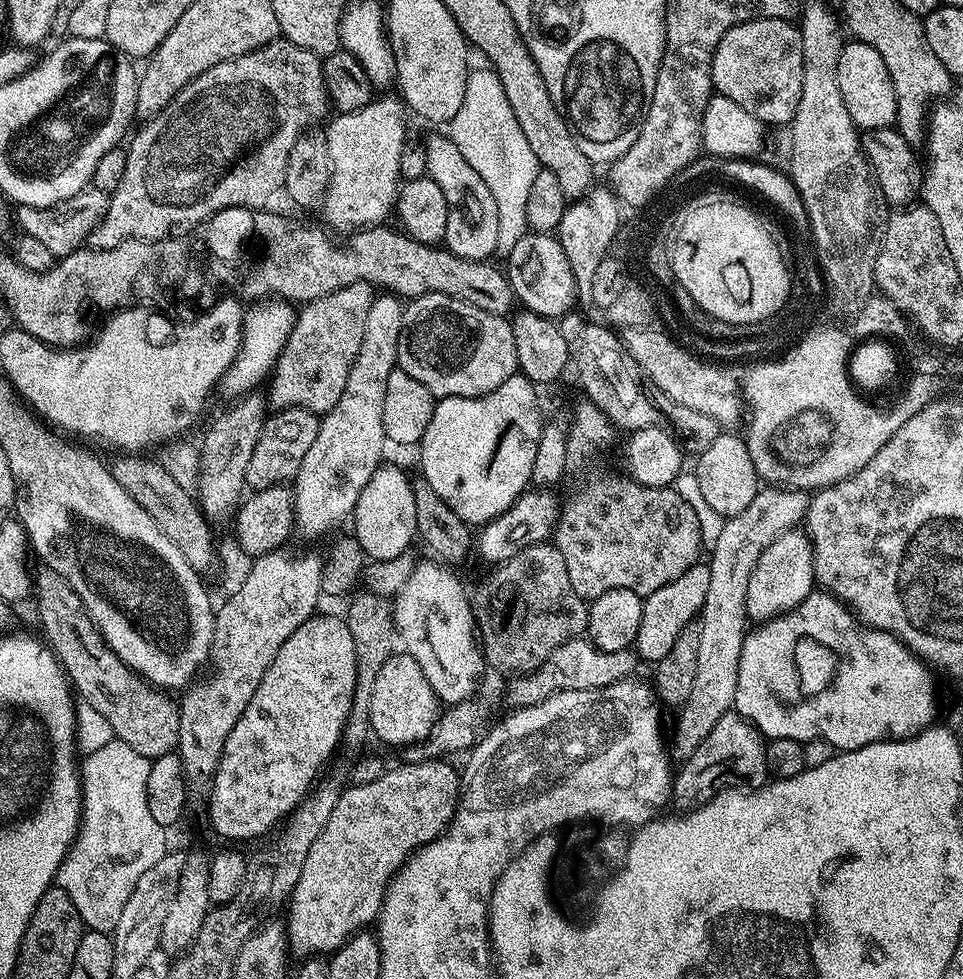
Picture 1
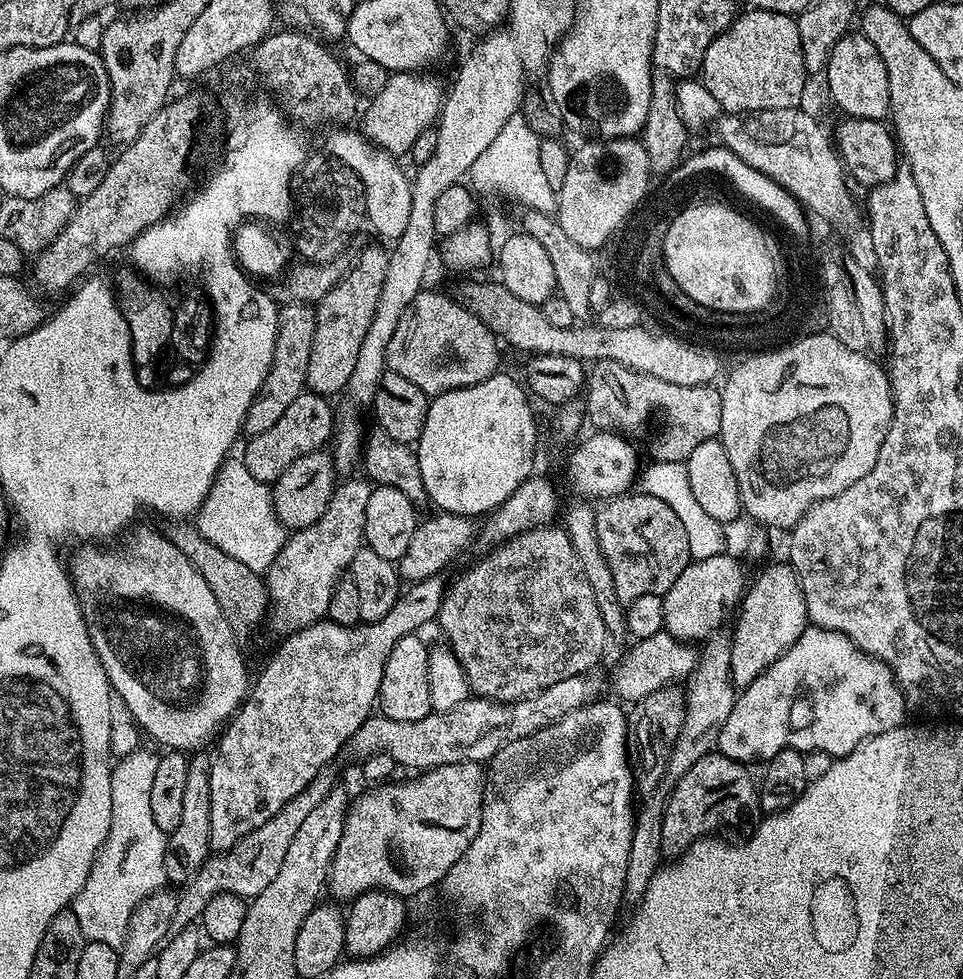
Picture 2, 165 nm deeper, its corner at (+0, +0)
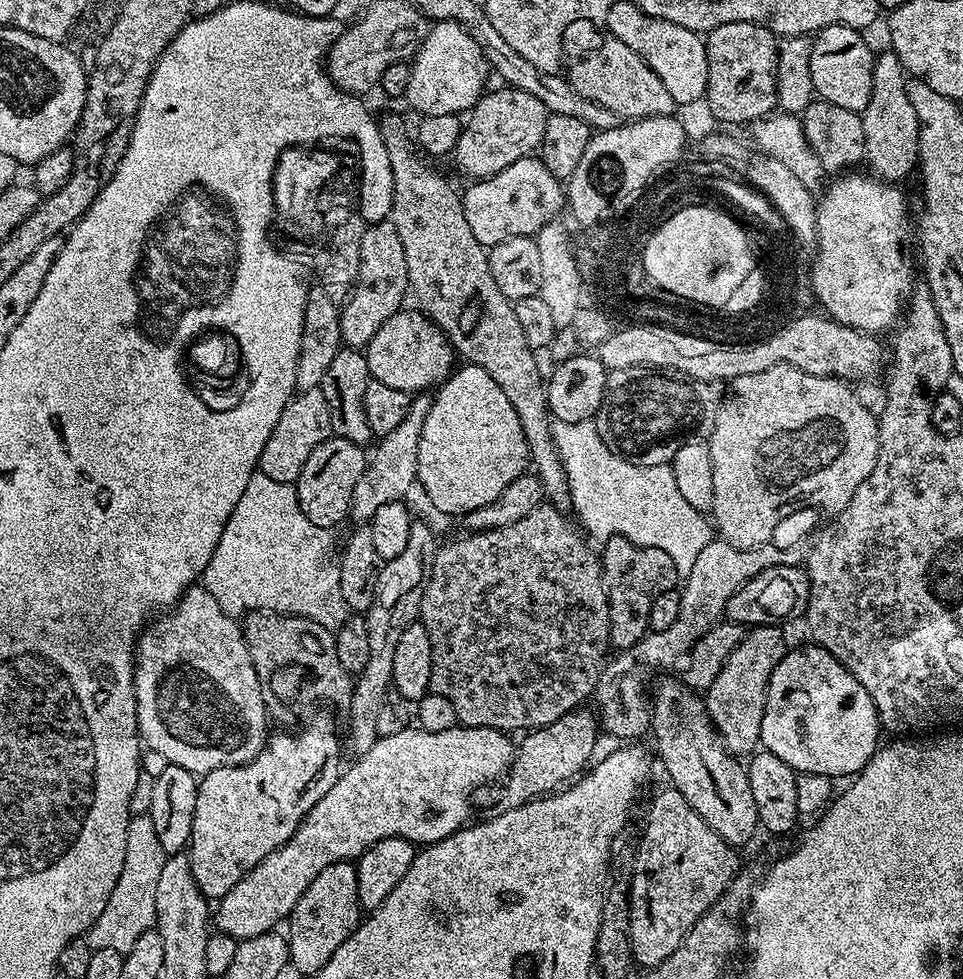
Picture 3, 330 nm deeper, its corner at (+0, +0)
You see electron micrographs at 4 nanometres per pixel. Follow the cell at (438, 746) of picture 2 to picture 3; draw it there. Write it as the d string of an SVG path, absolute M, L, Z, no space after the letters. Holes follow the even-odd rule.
M719 538L709 540L707 546L702 549L702 554L698 554L698 559L694 562L690 574L683 577L682 587L679 589L678 622L674 622L674 626L670 626L670 630L662 630L661 632L649 631L648 635L639 644L635 645L634 652L637 652L637 661L631 656L633 654L631 651L624 650L617 655L620 656L617 660L609 659L605 663L604 671L600 674L600 681L596 683L596 691L594 693L594 701L596 700L597 706L600 707L598 720L602 725L603 731L605 728L610 735L617 736L620 739L617 741L620 742L636 742L639 741L636 740L639 736L647 737L652 726L652 709L649 697L646 695L646 688L644 692L644 676L640 673L640 664L645 664L648 668L672 668L677 663L677 667L687 657L688 651L724 616L724 608L730 602L730 598L734 598L736 591L751 576L762 574L762 570L766 570L770 566L778 566L779 564L803 565L807 557L808 548L803 543L784 549L779 549L778 546L771 542L764 544L760 548L736 548Z

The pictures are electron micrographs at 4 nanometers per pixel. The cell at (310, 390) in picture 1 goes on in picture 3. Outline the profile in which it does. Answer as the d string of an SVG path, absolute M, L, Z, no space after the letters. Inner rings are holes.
M391 219L378 220L367 225L362 234L361 262L358 283L348 293L348 299L340 308L340 339L347 347L367 349L370 338L378 334L378 326L386 322L395 312L401 311L404 295L409 295L408 271L406 270L406 254L402 251L402 238L398 238L398 230L394 230Z

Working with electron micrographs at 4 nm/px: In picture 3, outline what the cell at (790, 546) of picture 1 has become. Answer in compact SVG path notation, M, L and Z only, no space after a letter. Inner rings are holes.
M776 626L749 627L744 633L744 639L738 646L734 646L730 658L726 658L718 678L714 678L714 682L706 689L706 703L712 724L728 751L733 754L751 753L760 744L768 683L786 651L780 630Z

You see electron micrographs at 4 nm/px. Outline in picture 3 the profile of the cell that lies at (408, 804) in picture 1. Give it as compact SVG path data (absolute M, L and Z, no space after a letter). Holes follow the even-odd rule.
M584 711L567 712L562 718L541 728L533 728L525 735L528 737L515 749L512 767L508 769L503 781L504 793L500 796L499 805L501 809L517 808L519 804L555 793L585 769L593 759L592 751L596 748L598 720L593 713L591 716Z

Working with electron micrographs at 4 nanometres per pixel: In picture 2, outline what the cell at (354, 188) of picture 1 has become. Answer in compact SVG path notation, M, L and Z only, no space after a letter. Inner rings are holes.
M419 71L391 73L377 96L367 101L368 109L363 109L364 132L368 143L375 144L393 154L411 153L414 138L422 134L424 128L437 123L440 109L446 95L445 89L432 76L424 76Z

